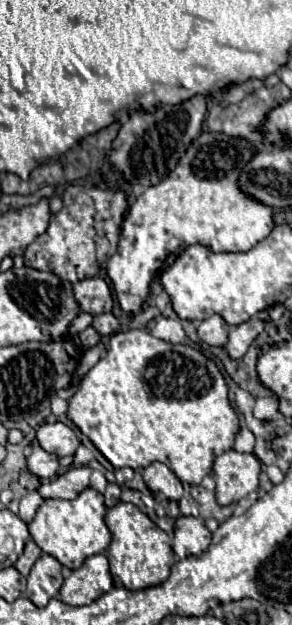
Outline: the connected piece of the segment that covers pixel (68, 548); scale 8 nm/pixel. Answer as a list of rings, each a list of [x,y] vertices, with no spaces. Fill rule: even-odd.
[[[87,487],[73,501],[45,499],[35,519],[29,523],[29,533],[43,553],[55,557],[67,569],[77,569],[83,565],[87,557],[105,553],[105,549],[111,543],[111,531],[105,525],[105,513],[107,513],[107,507],[103,503],[103,495]]]

